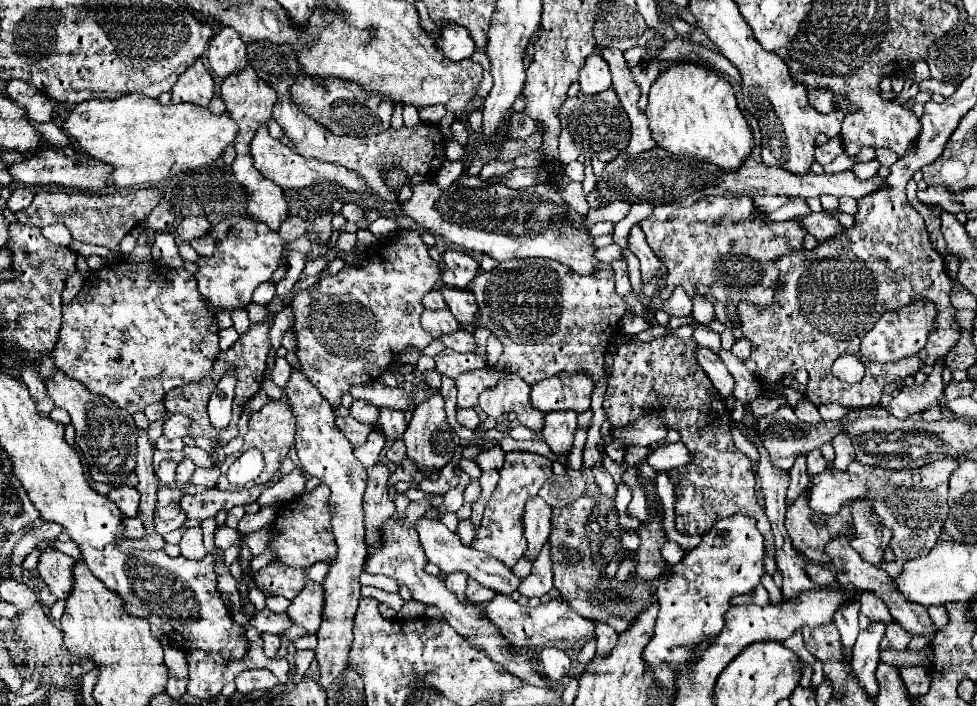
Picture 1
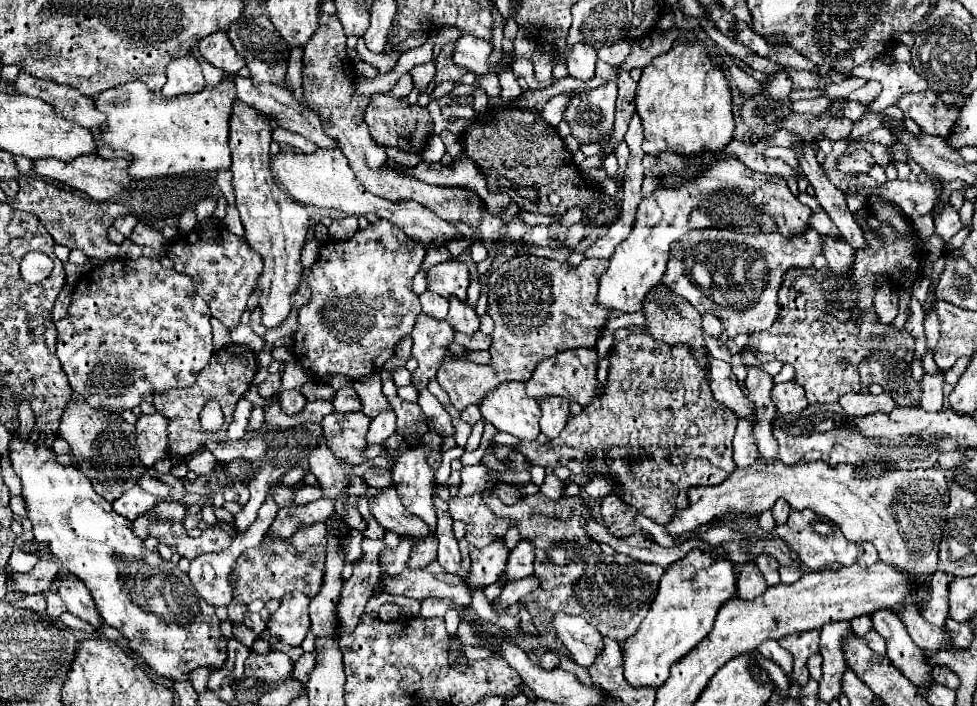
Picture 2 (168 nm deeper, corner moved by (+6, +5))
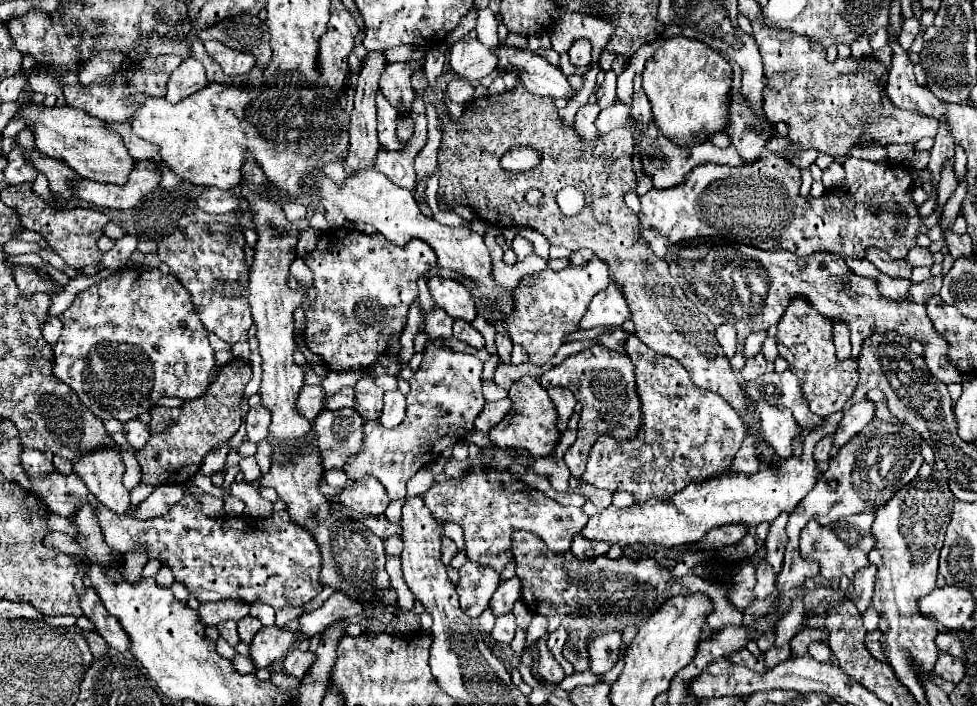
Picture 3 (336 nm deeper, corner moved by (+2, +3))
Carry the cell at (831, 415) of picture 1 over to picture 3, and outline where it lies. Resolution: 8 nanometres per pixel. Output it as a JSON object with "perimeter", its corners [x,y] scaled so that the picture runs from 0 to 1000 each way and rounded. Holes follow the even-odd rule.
{"perimeter":[[[885,565],[881,571],[875,571],[869,582],[865,582],[865,588],[863,588],[863,593],[861,593],[859,605],[857,605],[853,630],[861,633],[871,619],[875,619],[885,602],[889,602],[889,596],[896,593],[896,579],[898,579],[898,574],[894,568],[889,568],[889,565]]]}

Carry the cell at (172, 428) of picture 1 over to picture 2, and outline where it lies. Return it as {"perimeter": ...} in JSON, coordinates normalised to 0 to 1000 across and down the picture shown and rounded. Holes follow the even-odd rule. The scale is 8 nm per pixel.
{"perimeter":[[[144,588],[138,599],[138,619],[144,656],[155,661],[159,653],[169,650],[169,591],[167,588]]]}

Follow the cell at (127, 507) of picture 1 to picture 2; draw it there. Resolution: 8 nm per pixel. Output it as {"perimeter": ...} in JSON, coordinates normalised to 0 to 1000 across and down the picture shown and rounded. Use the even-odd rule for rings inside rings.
{"perimeter":[[[136,690],[132,693],[122,710],[116,712],[116,721],[130,732],[132,738],[138,738],[140,732],[144,732],[146,727],[150,727],[153,721],[157,721],[161,712],[171,710],[171,704],[163,704],[163,701],[155,701],[150,695],[146,695],[144,690]]]}

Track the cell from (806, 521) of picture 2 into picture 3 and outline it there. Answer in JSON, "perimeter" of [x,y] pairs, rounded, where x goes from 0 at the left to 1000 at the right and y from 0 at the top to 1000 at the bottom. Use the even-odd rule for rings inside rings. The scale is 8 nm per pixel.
{"perimeter":[[[879,727],[873,732],[863,732],[853,744],[836,744],[836,738],[828,738],[828,744],[820,752],[820,786],[828,795],[836,795],[840,803],[840,814],[844,820],[857,820],[863,812],[873,820],[873,812],[881,803],[887,803],[887,783],[894,778],[896,763],[889,749],[894,741],[894,727]]]}

